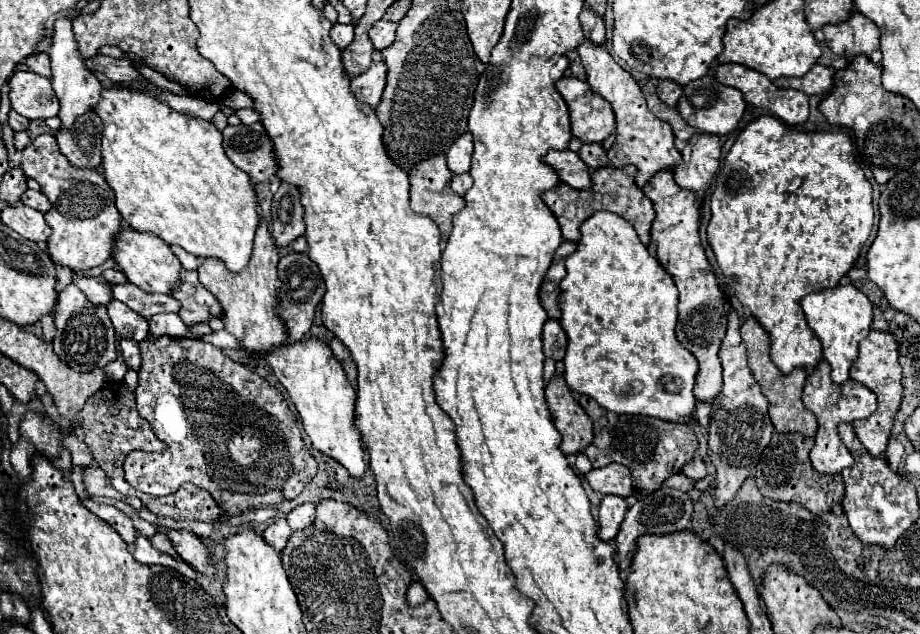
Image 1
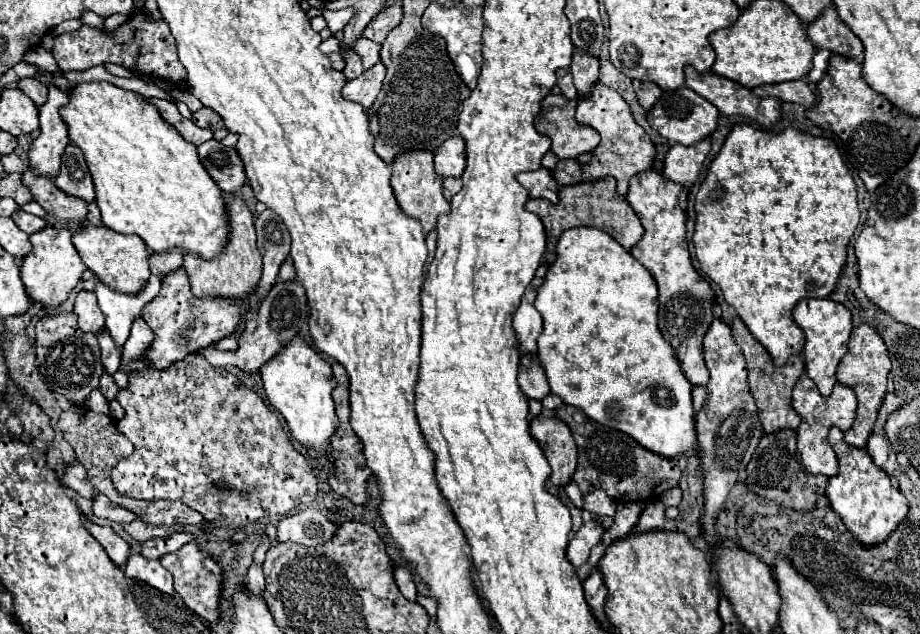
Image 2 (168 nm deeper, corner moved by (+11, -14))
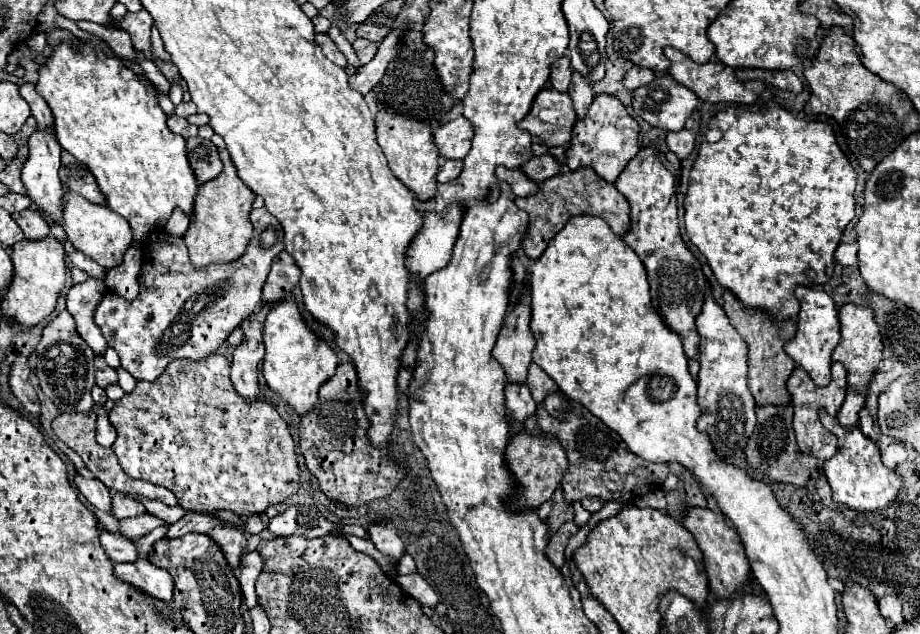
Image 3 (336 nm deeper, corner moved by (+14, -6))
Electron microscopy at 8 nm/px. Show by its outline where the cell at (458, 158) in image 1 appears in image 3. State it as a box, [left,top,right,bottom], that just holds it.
[435,116,473,160]

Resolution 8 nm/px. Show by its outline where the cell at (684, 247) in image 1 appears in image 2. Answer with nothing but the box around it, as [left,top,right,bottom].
[626,170,714,386]

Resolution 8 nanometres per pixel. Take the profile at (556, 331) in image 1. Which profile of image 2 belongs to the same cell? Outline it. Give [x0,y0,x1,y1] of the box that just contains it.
[518,354,550,400]

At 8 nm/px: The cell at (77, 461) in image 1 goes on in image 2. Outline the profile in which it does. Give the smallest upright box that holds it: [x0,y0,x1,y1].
[62,462,94,498]

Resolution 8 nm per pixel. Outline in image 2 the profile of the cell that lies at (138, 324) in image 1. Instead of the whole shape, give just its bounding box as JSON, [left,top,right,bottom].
[98,328,122,374]

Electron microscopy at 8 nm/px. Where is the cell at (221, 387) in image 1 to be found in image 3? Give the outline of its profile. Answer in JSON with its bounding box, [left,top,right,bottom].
[109,354,299,518]

